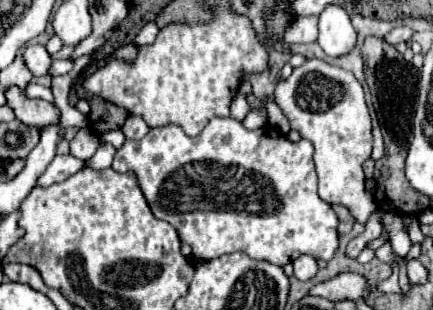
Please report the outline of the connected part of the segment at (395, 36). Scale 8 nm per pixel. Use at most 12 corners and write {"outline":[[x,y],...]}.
{"outline":[[406,26],[394,28],[384,36],[388,44],[396,46],[412,38]]}

